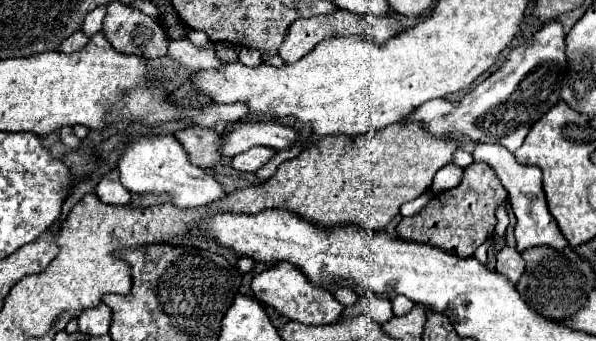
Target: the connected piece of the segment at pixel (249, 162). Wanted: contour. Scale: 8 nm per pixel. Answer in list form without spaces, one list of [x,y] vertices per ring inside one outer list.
[[[253,146],[251,150],[233,156],[231,166],[233,166],[235,170],[239,170],[239,172],[255,172],[255,170],[259,170],[261,166],[265,166],[265,164],[271,160],[271,154],[273,154],[273,152],[275,152],[275,150],[271,150],[271,148]]]

